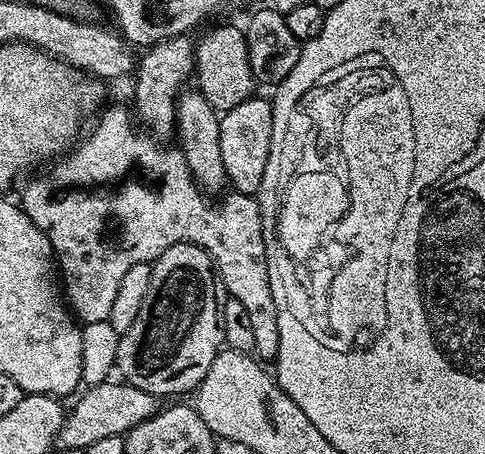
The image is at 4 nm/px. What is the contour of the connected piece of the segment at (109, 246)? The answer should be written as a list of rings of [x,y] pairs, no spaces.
[[[110,106],[95,119],[96,127],[89,138],[81,137],[71,152],[44,168],[49,170],[41,169],[32,176],[37,178],[29,177],[23,183],[24,191],[18,197],[18,205],[52,245],[62,294],[69,311],[81,323],[108,321],[118,284],[122,284],[122,276],[126,276],[131,266],[143,262],[153,263],[162,256],[162,252],[166,252],[166,248],[179,242],[189,242],[211,256],[212,265],[216,268],[227,297],[242,303],[242,309],[250,320],[250,328],[254,331],[255,353],[261,359],[275,359],[280,310],[274,304],[274,283],[272,272],[266,264],[266,240],[262,240],[260,205],[255,197],[228,192],[221,202],[211,202],[213,199],[192,178],[181,149],[175,145],[155,146],[151,137],[139,138],[131,130],[134,118],[129,107]]]

